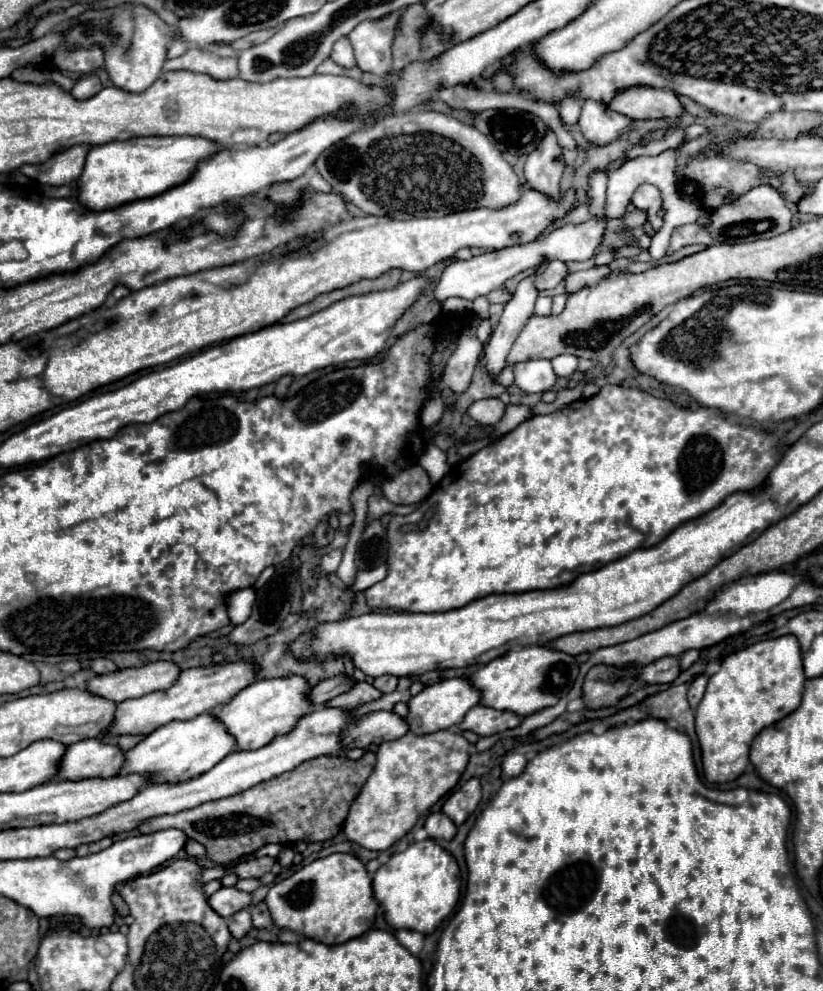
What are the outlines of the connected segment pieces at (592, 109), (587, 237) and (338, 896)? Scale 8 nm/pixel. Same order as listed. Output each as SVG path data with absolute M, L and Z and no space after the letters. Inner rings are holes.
M584 101L580 115L580 131L586 141L596 145L608 145L628 133L632 121L616 111L612 111L604 103Z
M590 219L584 223L576 223L576 225L568 223L564 227L550 231L546 237L536 239L532 243L512 245L512 247L504 247L498 251L488 251L488 253L482 253L482 255L472 257L468 261L454 261L444 269L444 273L436 285L434 295L438 301L444 301L448 297L460 297L460 299L474 301L482 295L488 295L496 287L502 287L504 281L512 279L520 271L536 269L544 261L564 261L564 263L588 261L590 257L596 255L600 243L604 241L604 233L606 233L606 221L604 219Z
M332 853L316 859L288 879L274 883L266 895L266 905L276 927L296 931L326 945L346 943L348 939L364 935L372 927L378 911L372 877L364 863L350 853Z

